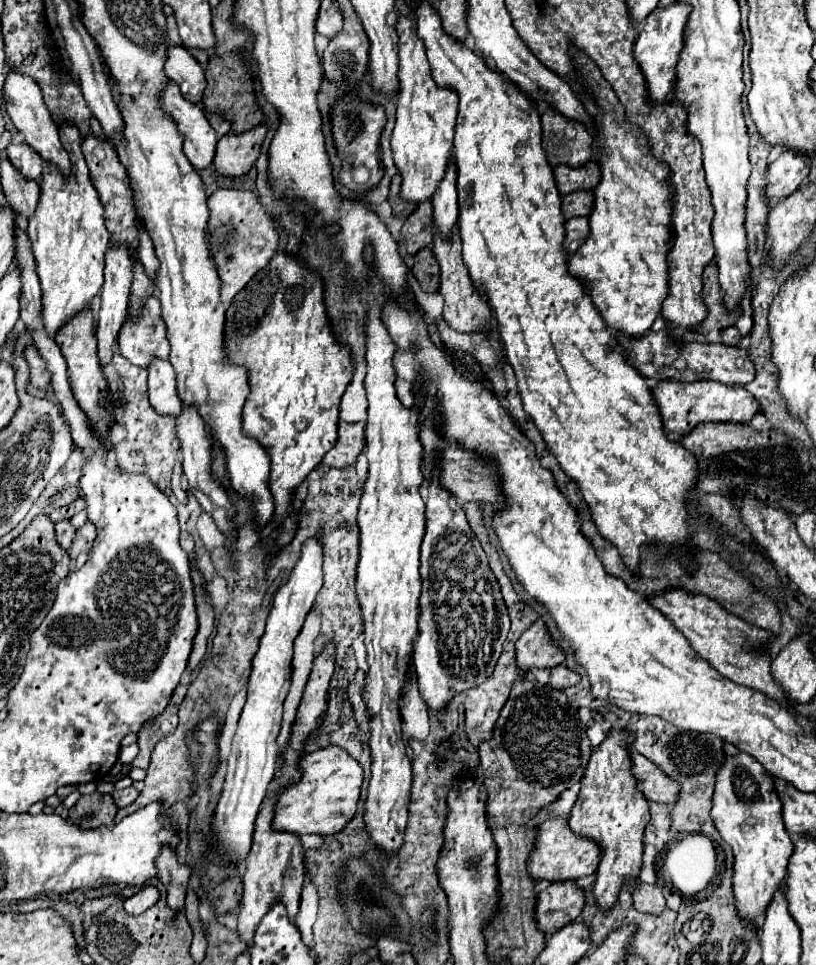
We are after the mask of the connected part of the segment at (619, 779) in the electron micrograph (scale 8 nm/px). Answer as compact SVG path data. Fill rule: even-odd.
M612 731L608 733L606 741L596 751L592 751L592 759L584 773L578 801L572 809L572 817L568 819L574 835L592 839L600 847L600 863L596 869L592 893L598 909L606 913L618 903L622 887L634 883L642 871L642 837L650 819L648 801L636 789L636 779L630 773L630 753L626 749L630 741L630 735L622 731Z

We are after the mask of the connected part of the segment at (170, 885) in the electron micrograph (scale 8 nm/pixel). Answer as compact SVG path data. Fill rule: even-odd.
M166 849L160 853L158 867L160 867L158 877L168 891L168 907L172 907L174 911L182 911L188 881L190 881L190 865L178 863L176 855L170 849Z

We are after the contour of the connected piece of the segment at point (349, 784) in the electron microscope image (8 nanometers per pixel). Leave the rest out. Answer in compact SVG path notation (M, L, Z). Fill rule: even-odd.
M324 747L312 753L304 753L298 765L300 779L290 783L278 793L274 805L274 831L286 831L294 835L320 835L328 837L338 833L356 813L362 787L362 767L340 747Z

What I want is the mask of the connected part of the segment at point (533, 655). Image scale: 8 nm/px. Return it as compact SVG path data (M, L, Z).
M538 619L516 641L518 667L528 673L530 669L552 669L564 661L564 653L552 645L544 621Z

